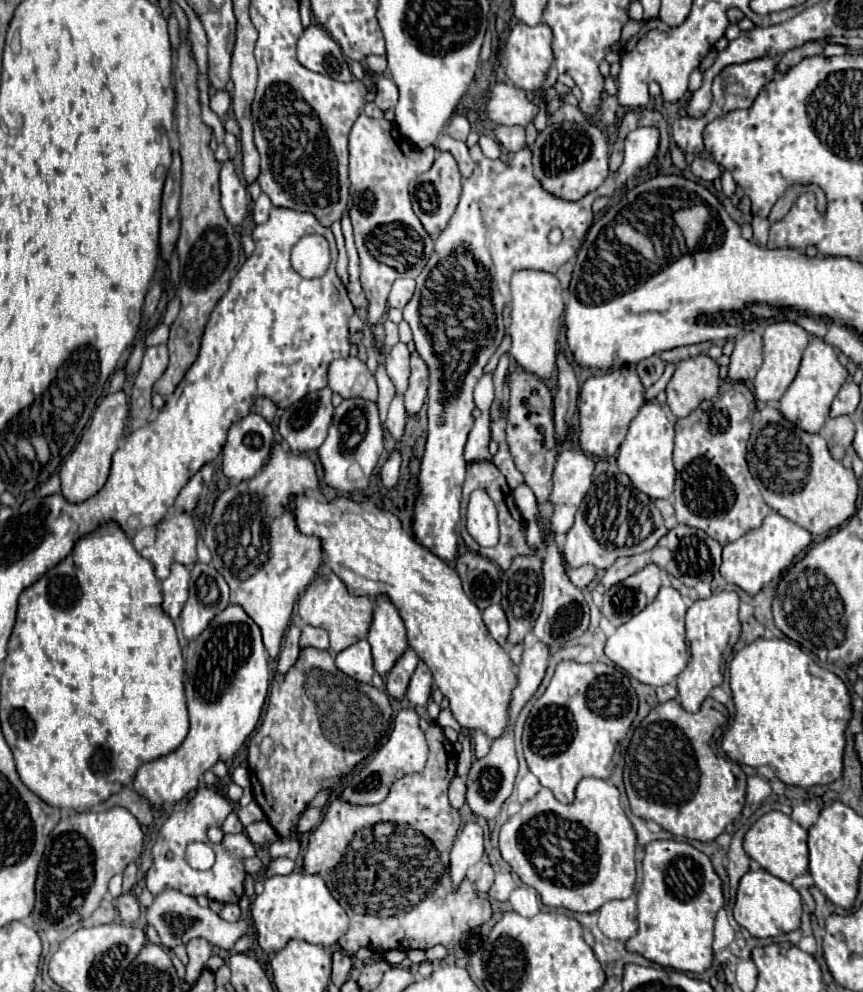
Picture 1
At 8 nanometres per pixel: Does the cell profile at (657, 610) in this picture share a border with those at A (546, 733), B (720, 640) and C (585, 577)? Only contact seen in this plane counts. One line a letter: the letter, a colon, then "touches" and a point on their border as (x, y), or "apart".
A: touches (620, 668)
B: touches (685, 630)
C: apart

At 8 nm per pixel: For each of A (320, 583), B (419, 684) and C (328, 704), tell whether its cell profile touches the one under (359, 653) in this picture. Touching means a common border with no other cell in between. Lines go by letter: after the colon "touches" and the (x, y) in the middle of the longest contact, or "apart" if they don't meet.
A: touches (350, 645)
B: apart
C: touches (347, 674)

